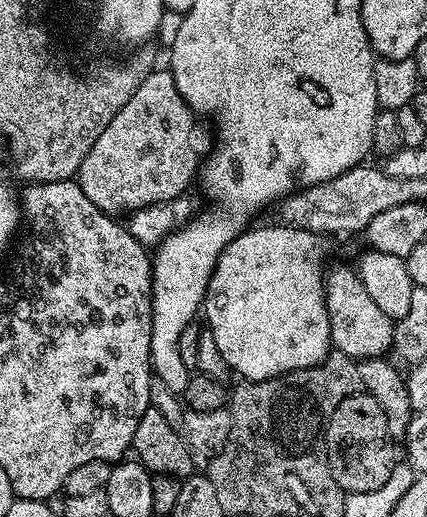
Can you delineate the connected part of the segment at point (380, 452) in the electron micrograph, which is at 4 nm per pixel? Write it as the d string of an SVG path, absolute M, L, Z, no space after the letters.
M359 393L340 401L324 424L324 442L326 463L342 491L351 495L368 493L372 489L380 489L380 485L392 477L396 443L390 438L388 421L384 421L384 409L380 409L376 397Z

